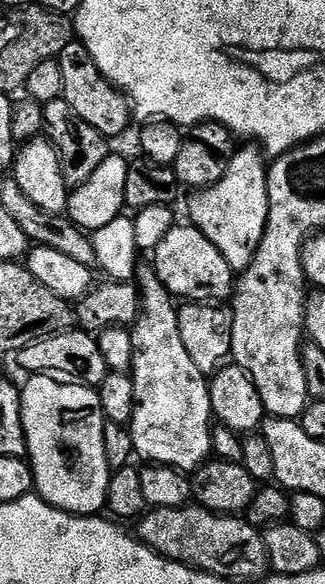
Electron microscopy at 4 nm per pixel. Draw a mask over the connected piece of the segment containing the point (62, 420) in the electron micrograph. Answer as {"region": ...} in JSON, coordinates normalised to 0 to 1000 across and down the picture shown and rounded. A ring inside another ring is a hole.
{"region":[[[102,640],[80,651],[86,654],[68,656],[65,661],[65,712],[77,726],[77,747],[83,748],[83,784],[95,793],[95,807],[108,817],[105,844],[142,856],[157,866],[172,866],[182,873],[197,873],[215,880],[240,880],[246,884],[302,882],[326,868],[329,837],[335,836],[335,822],[348,810],[348,798],[329,793],[329,743],[317,738],[323,717],[302,666],[215,651],[185,651],[178,646],[154,640]]]}

